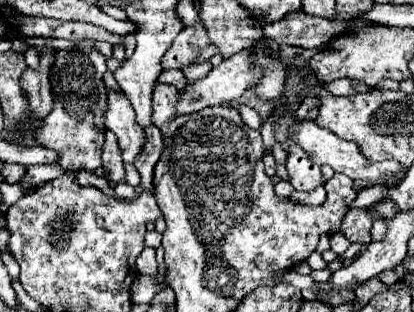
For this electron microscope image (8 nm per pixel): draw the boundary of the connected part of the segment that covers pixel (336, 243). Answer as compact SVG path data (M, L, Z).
M333 234L333 236L331 236L331 250L333 250L337 256L343 256L349 246L351 246L351 240L345 238L343 234Z

